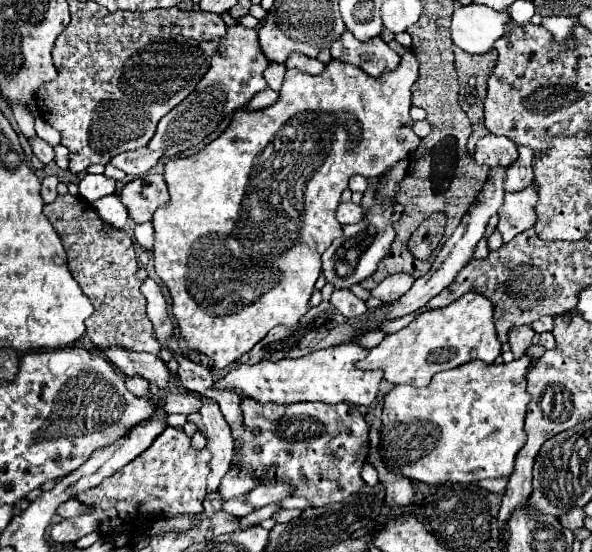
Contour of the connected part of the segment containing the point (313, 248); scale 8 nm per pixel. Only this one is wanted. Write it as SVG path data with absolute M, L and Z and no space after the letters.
M407 49L400 58L400 66L396 70L388 70L388 72L380 74L378 78L366 74L358 66L352 66L346 62L336 62L334 58L328 62L324 72L318 76L310 76L296 68L286 70L284 84L280 88L280 98L272 106L266 106L266 110L260 110L260 112L258 110L252 110L252 112L238 110L232 116L232 122L224 130L224 134L220 134L216 140L212 140L204 150L200 150L192 156L186 156L186 158L166 160L164 180L168 184L170 202L168 202L168 206L162 206L160 210L156 210L156 214L152 218L152 226L156 232L154 250L152 250L154 268L156 268L156 274L160 276L160 280L170 290L172 302L174 302L172 312L180 324L180 332L186 338L188 346L192 350L204 352L208 358L212 358L216 362L216 368L226 368L232 362L236 362L242 354L252 350L274 326L278 326L278 324L296 326L298 324L300 316L304 316L310 308L308 302L314 292L314 284L320 276L320 254L332 244L334 238L338 238L342 234L342 226L336 220L334 212L340 202L340 194L348 188L348 178L352 174L366 174L366 178L380 176L396 162L408 158L420 144L420 138L412 132L414 122L410 118L410 106L412 106L410 90L412 90L412 84L418 80L418 62L416 62L414 52L410 49Z

